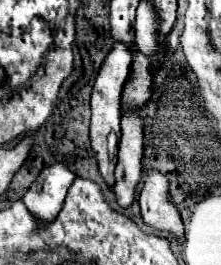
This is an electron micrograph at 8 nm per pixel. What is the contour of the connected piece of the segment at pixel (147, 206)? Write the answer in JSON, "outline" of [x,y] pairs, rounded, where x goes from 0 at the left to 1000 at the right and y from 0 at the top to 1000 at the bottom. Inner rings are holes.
{"outline":[[[692,634],[665,642],[647,717],[629,732],[629,777],[638,815],[674,853],[765,875],[810,906],[828,898],[828,830],[801,777],[783,770],[756,657],[729,657]]]}

